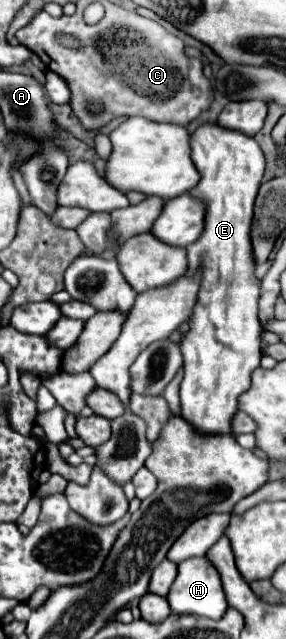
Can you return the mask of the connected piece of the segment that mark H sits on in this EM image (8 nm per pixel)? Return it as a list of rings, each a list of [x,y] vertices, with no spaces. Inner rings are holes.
[[[194,558],[178,564],[178,576],[168,592],[168,604],[174,614],[194,614],[220,620],[226,612],[226,598],[216,568],[206,558]]]

